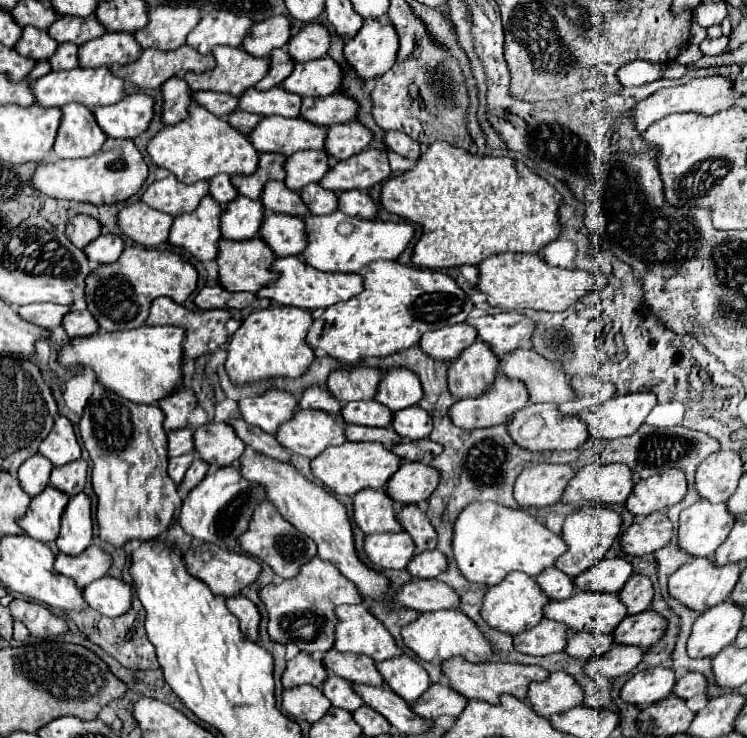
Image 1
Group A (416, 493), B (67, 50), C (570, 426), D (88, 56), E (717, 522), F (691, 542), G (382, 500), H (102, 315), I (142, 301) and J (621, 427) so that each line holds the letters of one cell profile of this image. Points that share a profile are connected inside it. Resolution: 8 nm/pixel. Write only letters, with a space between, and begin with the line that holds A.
A
B
C
D
E F
G
H I
J

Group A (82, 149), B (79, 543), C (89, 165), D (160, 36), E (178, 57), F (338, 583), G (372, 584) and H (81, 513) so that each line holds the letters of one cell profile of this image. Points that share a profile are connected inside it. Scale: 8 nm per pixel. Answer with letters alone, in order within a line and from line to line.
A
B H
C
D
E
F
G

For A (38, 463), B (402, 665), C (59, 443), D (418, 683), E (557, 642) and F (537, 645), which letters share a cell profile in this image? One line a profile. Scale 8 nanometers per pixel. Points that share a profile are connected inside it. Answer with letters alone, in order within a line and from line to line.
A
B D
C
E F

